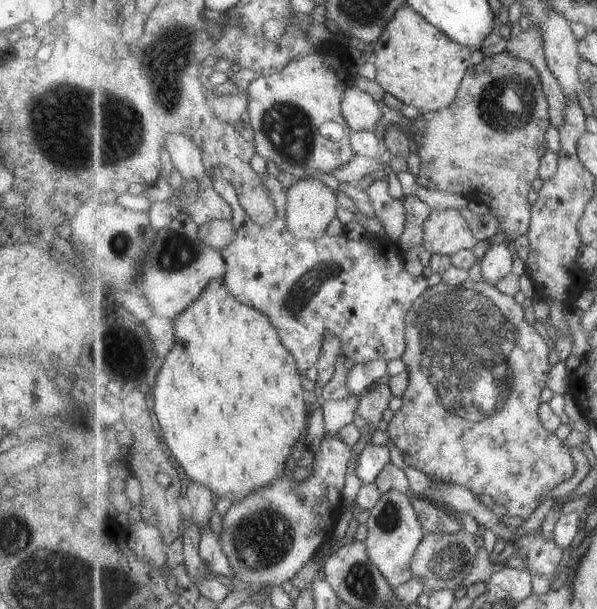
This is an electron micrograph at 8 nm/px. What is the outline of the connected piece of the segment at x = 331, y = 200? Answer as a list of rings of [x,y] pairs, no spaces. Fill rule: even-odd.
[[[316,177],[301,180],[292,184],[289,189],[289,228],[299,240],[319,240],[329,232],[331,222],[337,218],[339,212],[338,192],[331,189],[325,182]]]

